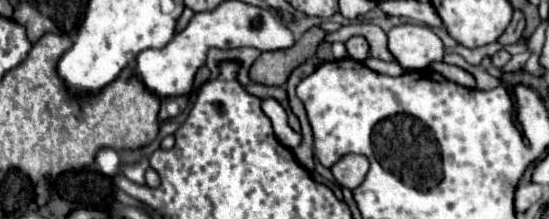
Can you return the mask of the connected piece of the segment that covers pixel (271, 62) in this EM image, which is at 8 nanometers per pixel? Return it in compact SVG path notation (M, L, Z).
M312 26L292 48L262 52L250 68L250 78L268 86L284 86L292 70L316 54L316 48L324 40L324 36L326 32L320 26Z

